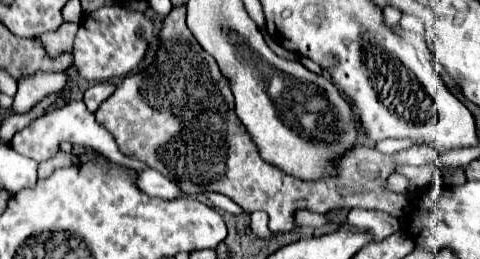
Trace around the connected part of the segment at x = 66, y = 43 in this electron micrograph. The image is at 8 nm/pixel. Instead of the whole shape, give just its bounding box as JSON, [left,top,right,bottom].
[39,22,77,56]

